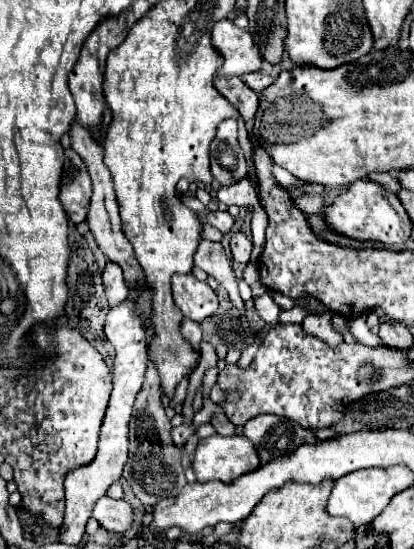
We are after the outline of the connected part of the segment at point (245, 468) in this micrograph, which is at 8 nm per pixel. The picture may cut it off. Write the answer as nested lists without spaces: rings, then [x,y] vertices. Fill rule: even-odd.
[[[213,434],[209,438],[201,438],[195,448],[193,468],[199,482],[233,482],[243,474],[255,472],[259,466],[261,460],[257,450],[245,436]]]

